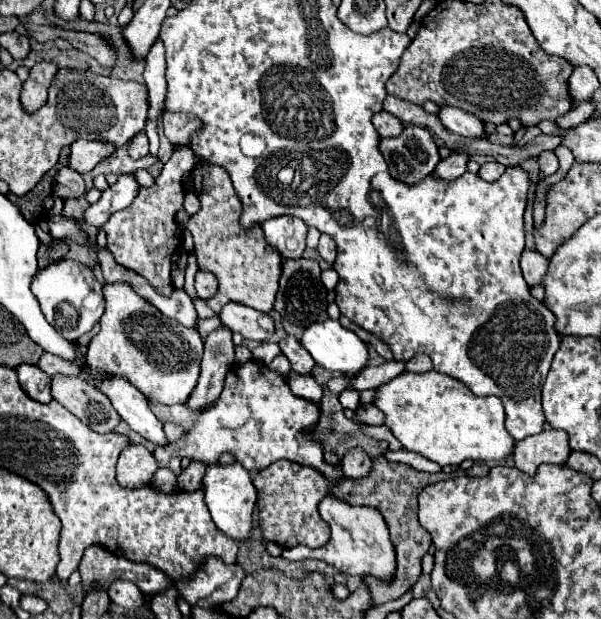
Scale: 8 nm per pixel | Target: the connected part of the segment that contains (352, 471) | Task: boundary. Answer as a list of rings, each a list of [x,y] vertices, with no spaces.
[[[362,447],[350,449],[350,451],[340,459],[340,469],[342,469],[344,477],[352,477],[352,479],[368,475],[370,465],[372,465],[372,459],[368,457],[368,453],[366,453]]]

